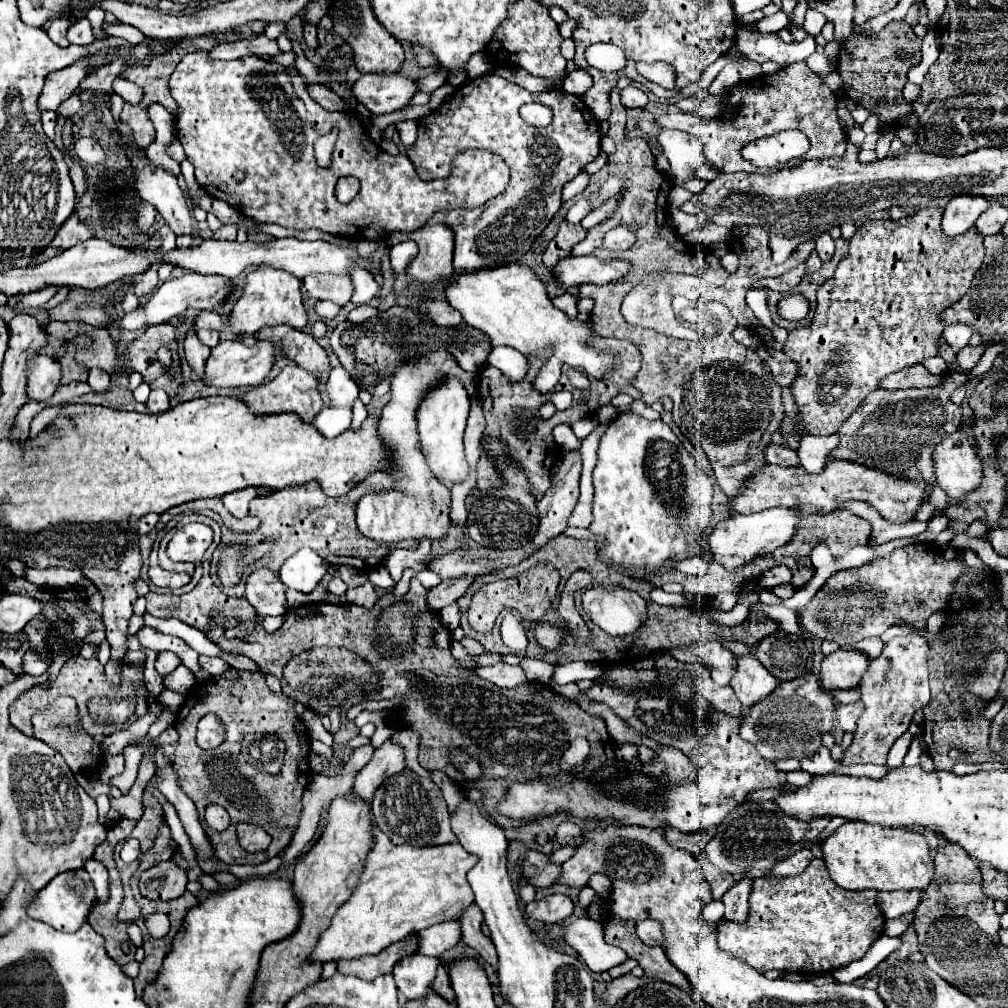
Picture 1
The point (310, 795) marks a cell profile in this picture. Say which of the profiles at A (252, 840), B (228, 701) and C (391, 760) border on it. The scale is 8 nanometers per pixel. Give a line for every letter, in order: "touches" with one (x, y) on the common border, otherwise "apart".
A: apart
B: touches (300, 813)
C: touches (361, 769)

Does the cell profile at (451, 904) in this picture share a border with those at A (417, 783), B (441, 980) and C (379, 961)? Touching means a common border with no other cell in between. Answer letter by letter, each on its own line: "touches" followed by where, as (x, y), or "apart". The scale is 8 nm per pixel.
A: touches (407, 844)
B: apart
C: touches (380, 951)

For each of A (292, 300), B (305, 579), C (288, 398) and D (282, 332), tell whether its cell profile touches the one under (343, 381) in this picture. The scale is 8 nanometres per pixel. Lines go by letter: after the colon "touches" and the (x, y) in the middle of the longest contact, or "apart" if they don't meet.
A: apart
B: apart
C: touches (318, 413)
D: touches (326, 385)

